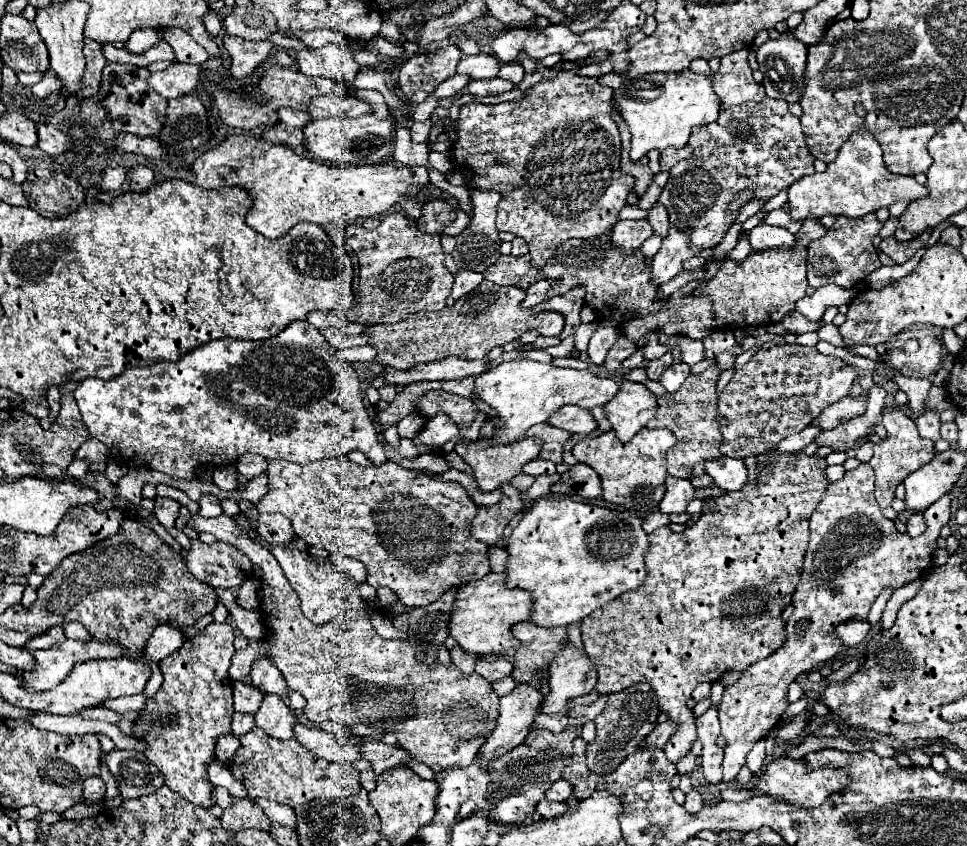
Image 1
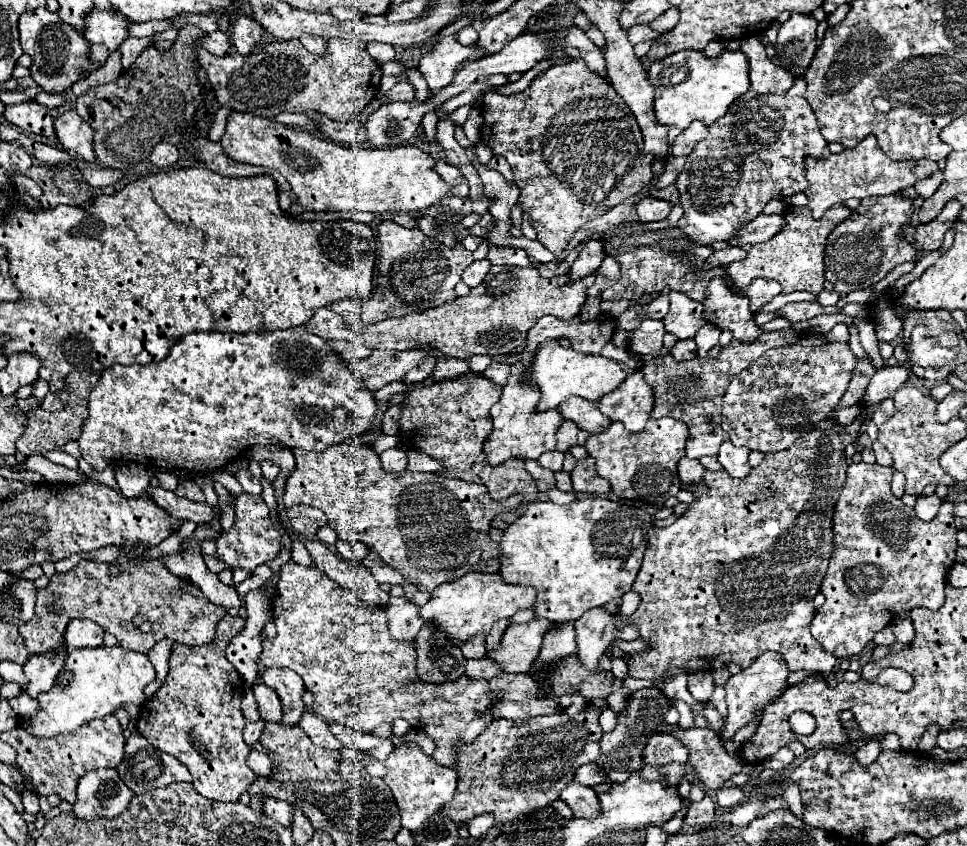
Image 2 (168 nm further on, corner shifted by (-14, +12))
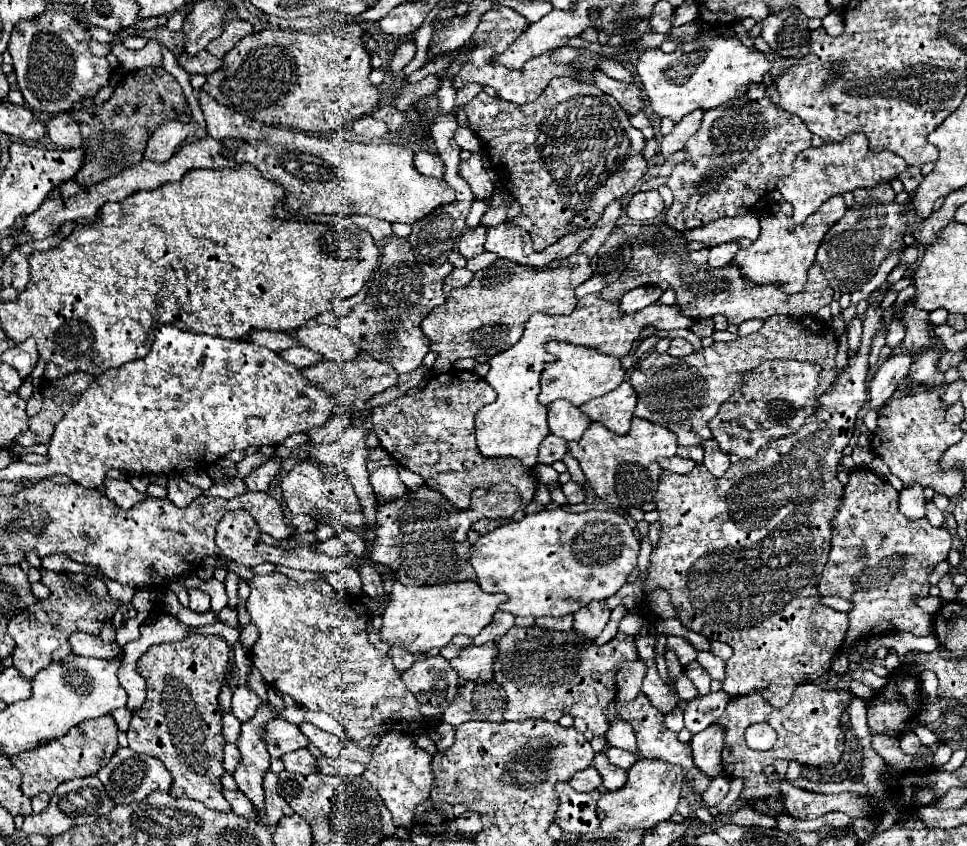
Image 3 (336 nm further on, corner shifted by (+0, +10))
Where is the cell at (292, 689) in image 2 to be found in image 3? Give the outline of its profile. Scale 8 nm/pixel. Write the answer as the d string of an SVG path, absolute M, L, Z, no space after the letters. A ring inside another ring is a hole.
M262 704L258 714L242 724L242 734L236 742L242 760L236 766L234 772L234 780L238 790L254 804L256 808L256 822L268 826L266 822L266 812L264 812L264 788L262 788L262 778L266 774L266 770L270 768L270 754L264 746L264 740L260 738L260 730L264 726L264 722L276 718L278 710L272 708L270 704Z

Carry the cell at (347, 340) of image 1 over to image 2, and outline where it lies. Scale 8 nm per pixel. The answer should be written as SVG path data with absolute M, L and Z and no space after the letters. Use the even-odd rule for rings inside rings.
M318 308L312 316L312 320L306 324L306 328L326 340L350 340L354 332L346 326L344 318L330 308Z

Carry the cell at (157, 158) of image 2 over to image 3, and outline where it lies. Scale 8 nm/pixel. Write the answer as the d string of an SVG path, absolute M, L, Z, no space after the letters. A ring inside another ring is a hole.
M174 120L174 122L166 122L166 124L158 126L154 130L152 138L148 140L144 158L154 160L154 162L168 162L172 158L172 154L178 150L178 146L186 138L194 136L194 132L196 132L196 126L192 122L182 124L182 122Z

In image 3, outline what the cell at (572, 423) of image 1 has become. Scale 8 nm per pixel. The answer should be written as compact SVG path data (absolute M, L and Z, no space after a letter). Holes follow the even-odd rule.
M556 400L548 406L548 426L554 436L564 440L580 440L590 424L590 418L570 402Z

